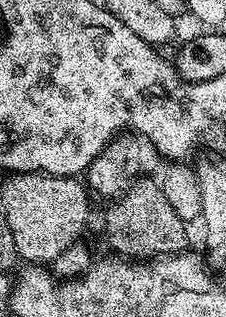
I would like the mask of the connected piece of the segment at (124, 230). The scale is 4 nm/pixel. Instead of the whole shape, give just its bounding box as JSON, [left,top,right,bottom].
[106,180,187,259]

